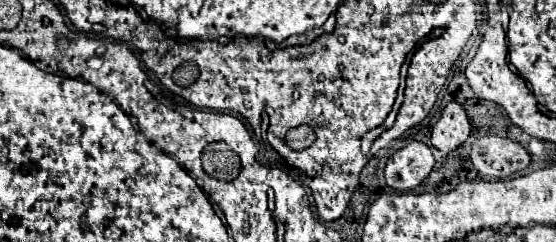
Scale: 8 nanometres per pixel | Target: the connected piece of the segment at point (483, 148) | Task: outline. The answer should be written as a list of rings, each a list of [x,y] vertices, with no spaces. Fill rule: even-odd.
[[[482,137],[472,143],[472,165],[486,177],[506,179],[530,165],[530,153],[516,141],[506,137]]]

